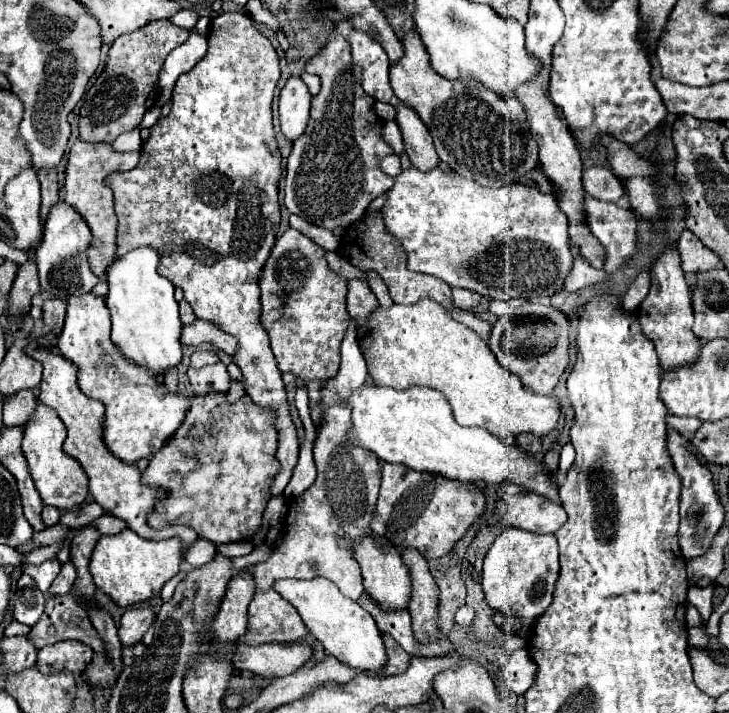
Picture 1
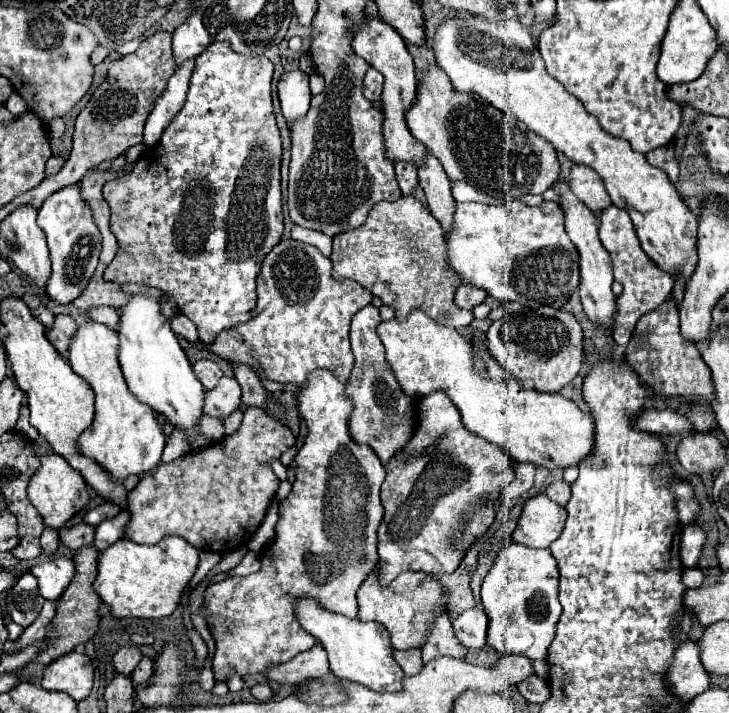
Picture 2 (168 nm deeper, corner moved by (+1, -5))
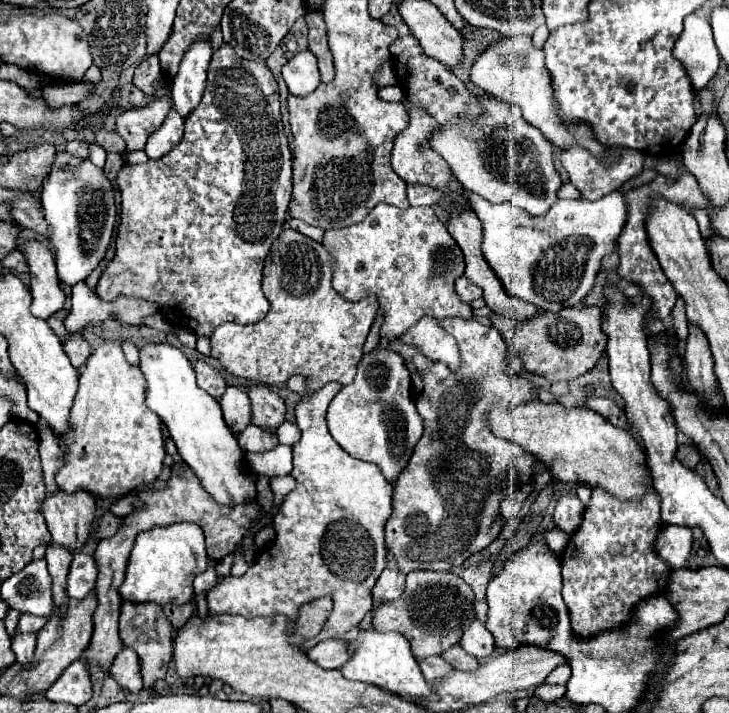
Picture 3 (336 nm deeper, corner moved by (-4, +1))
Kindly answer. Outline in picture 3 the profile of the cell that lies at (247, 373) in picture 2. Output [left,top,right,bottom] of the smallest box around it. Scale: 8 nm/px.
[249,386,285,428]

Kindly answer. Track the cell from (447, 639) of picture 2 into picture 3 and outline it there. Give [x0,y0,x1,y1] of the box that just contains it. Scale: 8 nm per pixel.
[443,644,479,672]

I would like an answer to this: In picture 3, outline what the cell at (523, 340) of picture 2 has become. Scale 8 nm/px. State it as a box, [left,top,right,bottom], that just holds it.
[489,306,607,382]

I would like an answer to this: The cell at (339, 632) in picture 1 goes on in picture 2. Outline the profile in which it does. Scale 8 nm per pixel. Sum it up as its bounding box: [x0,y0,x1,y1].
[294,598,404,692]

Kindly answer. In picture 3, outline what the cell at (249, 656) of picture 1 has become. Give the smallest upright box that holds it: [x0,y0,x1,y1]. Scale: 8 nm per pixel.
[309,638,351,668]

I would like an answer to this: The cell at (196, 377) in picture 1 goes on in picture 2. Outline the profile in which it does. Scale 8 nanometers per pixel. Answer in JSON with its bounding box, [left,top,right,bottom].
[204,376,240,418]

